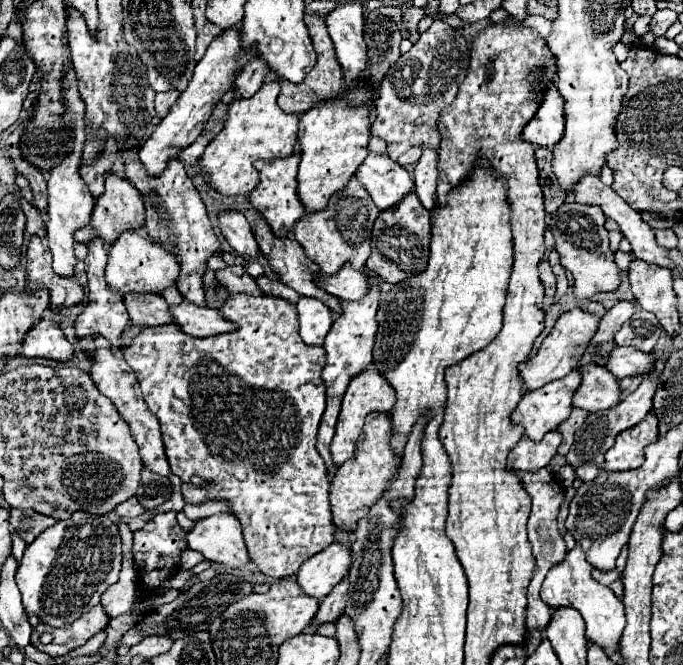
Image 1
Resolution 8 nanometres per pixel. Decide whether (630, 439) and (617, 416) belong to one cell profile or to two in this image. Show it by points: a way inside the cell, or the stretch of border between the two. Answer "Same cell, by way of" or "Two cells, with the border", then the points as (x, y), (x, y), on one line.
Two cells, with the border (603, 469), (605, 454), (614, 446), (618, 435), (642, 422), (647, 417), (647, 414), (651, 412)

